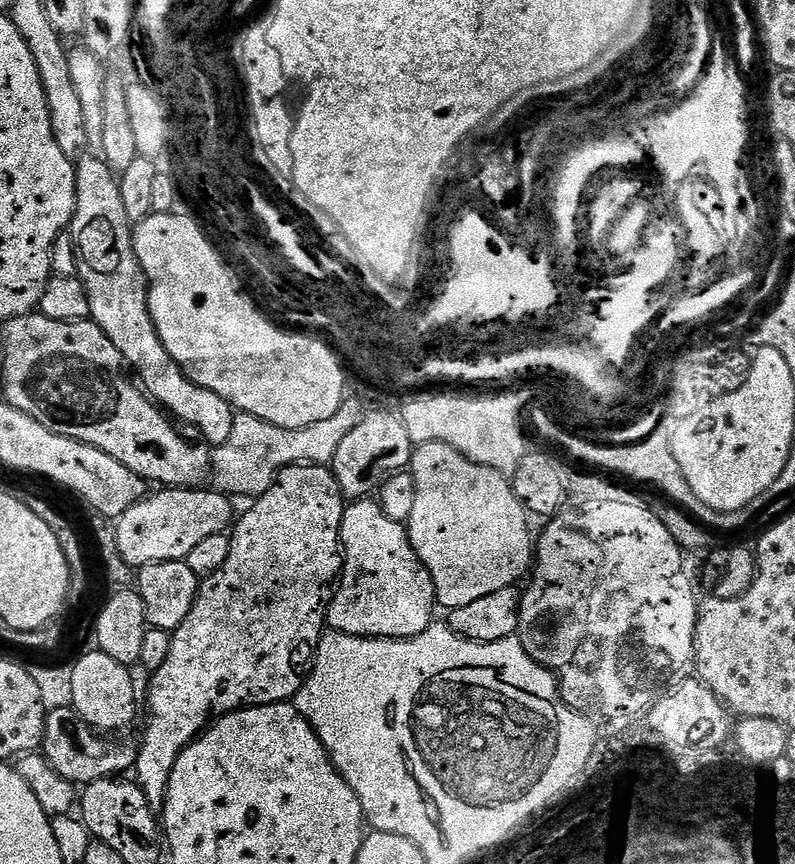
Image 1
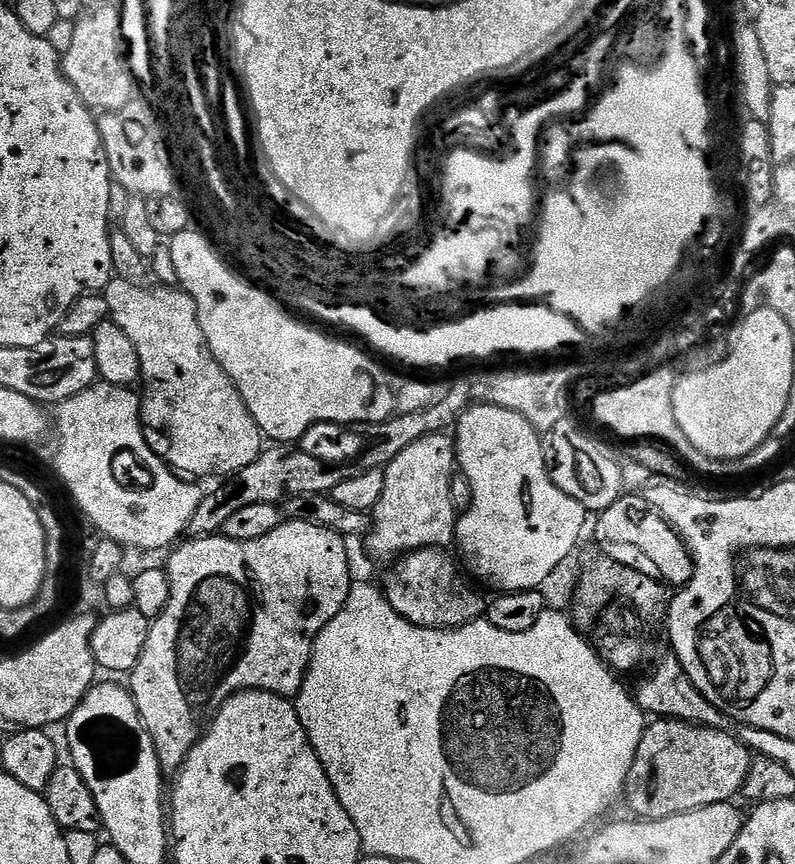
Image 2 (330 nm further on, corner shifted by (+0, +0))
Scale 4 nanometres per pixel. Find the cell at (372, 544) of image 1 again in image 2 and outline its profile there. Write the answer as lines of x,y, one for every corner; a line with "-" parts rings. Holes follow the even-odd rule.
451,435
427,436
414,442
414,446
406,446
406,450
402,450
402,454
398,454
398,458
394,458
394,462
390,462
388,467
383,469
382,498
378,498
370,513
370,527
366,533
369,554
392,562
420,548
447,549
456,539
458,511
451,502
451,484
457,468
456,446

